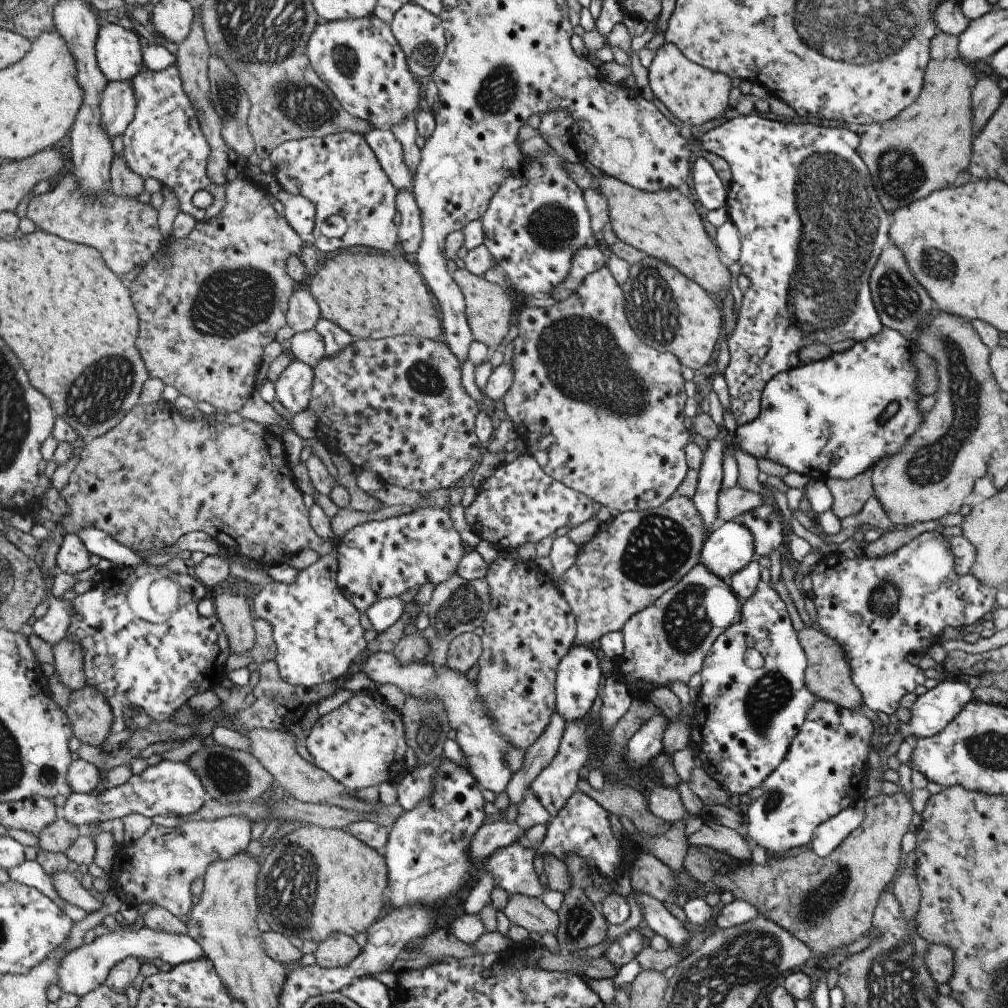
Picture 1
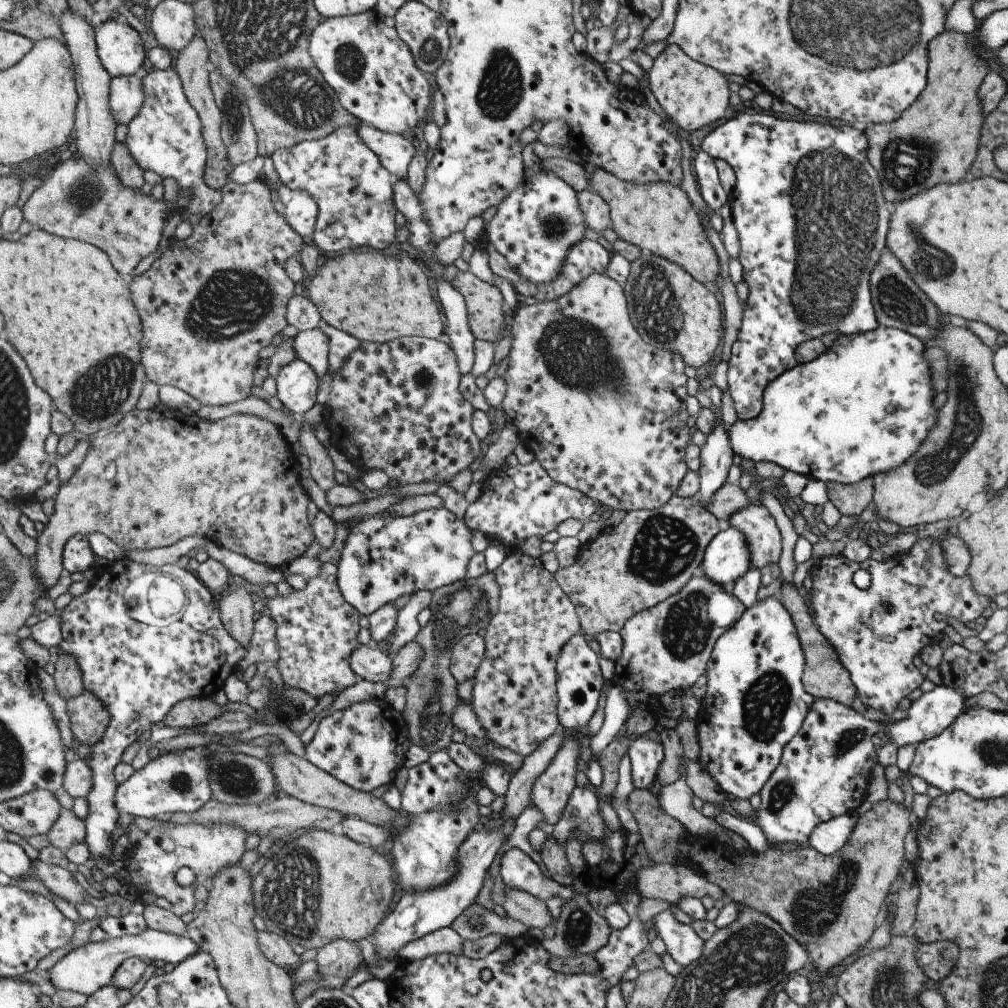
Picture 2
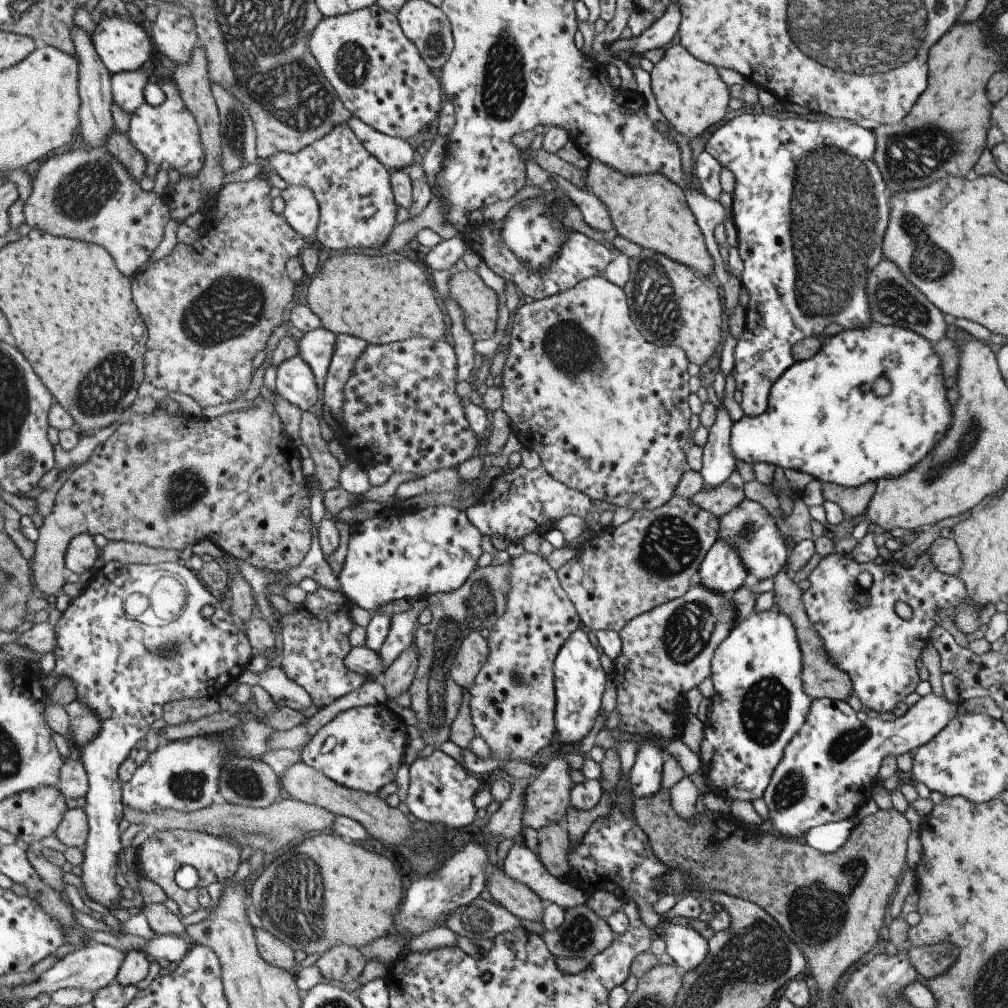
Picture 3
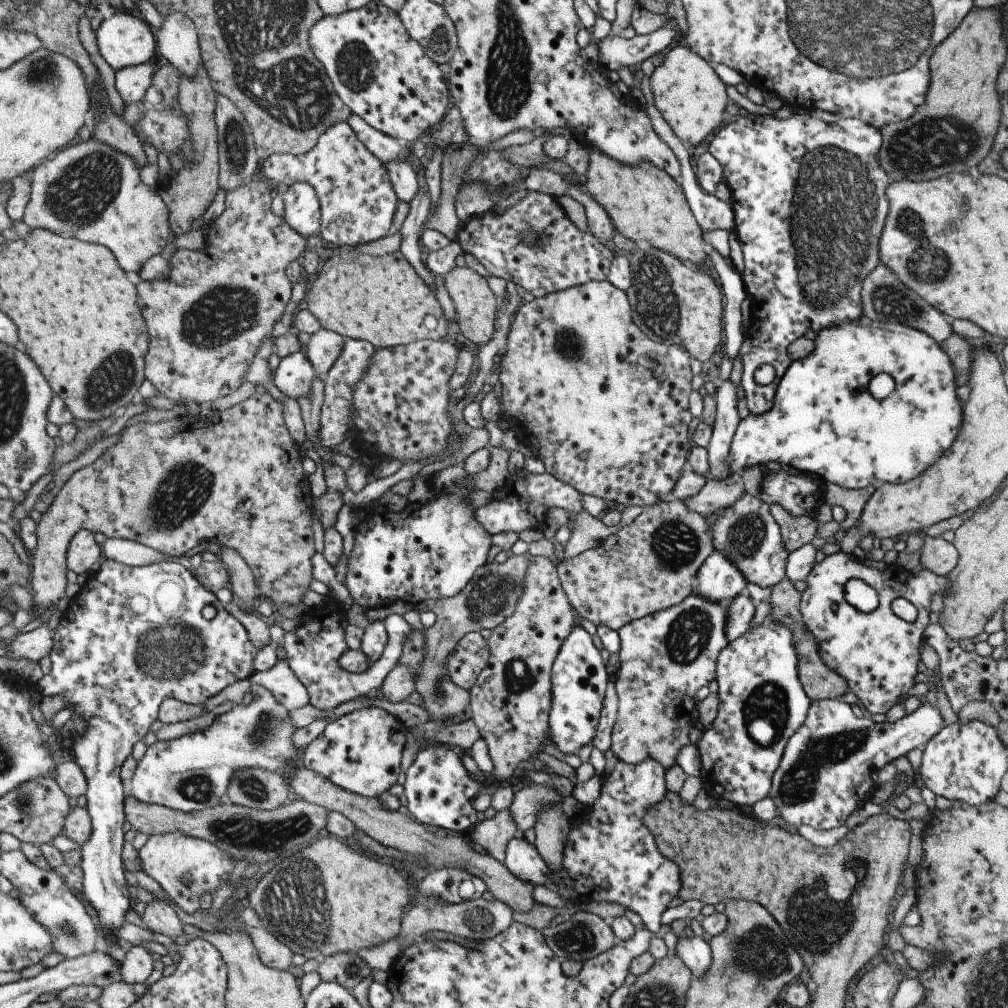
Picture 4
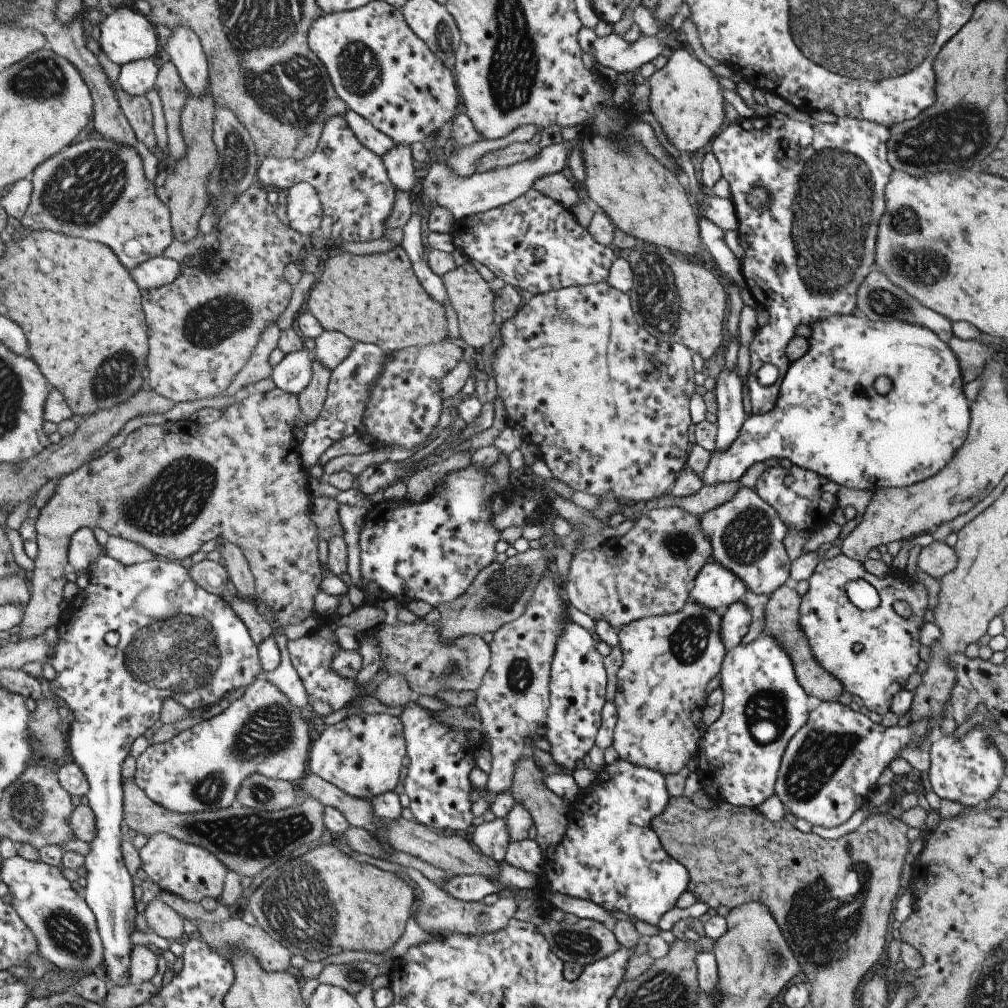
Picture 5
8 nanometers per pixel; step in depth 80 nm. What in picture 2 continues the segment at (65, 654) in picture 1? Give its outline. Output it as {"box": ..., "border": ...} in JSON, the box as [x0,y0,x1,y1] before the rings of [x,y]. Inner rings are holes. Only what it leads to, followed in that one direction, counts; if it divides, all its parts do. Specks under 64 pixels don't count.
{"box":[54,652,85,702],"border":[[[58,652],[54,656],[55,685],[59,696],[66,702],[81,696],[85,692],[82,672],[78,662],[68,655],[61,656]]]}

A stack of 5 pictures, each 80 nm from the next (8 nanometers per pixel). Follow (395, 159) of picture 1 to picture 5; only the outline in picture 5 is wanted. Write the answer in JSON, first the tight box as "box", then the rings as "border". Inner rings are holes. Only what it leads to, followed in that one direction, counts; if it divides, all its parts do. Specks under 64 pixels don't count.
{"box":[344,109,397,158],"border":[[[347,109],[344,117],[345,120],[348,120],[349,126],[353,129],[353,132],[356,132],[359,140],[365,146],[373,149],[373,152],[382,156],[382,158],[386,152],[389,152],[391,148],[397,145],[393,137],[379,130],[370,120],[361,116],[357,111]]]}

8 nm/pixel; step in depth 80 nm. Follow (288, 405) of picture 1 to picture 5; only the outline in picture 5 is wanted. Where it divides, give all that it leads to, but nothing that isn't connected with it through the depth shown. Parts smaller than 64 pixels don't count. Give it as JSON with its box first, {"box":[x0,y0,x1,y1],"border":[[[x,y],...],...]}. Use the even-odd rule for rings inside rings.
{"box":[272,348,313,396],"border":[[[307,348],[284,355],[272,374],[276,388],[299,396],[313,378],[313,361],[312,352]]]}

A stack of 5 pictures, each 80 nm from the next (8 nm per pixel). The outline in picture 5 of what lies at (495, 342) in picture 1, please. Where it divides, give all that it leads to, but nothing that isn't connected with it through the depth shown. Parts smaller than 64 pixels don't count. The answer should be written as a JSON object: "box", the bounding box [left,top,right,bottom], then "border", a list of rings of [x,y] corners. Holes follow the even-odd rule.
{"box":[442,260,493,350],"border":[[[468,260],[442,277],[457,317],[460,338],[476,350],[487,346],[491,342],[491,322],[493,322],[493,294],[489,286]]]}

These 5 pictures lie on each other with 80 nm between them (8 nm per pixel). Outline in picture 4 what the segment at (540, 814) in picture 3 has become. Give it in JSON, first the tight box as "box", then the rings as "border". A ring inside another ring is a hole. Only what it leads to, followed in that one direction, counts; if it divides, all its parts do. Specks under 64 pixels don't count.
{"box":[508,783,561,835],"border":[[[529,783],[515,793],[508,806],[509,814],[517,826],[517,835],[536,824],[536,812],[547,805],[561,804],[561,797],[549,787]]]}

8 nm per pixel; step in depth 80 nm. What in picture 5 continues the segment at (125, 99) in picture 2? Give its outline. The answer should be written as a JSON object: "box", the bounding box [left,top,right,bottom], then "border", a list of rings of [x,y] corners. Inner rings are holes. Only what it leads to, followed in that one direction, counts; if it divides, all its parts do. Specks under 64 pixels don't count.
{"box":[119,58,160,95],"border":[[[151,58],[121,66],[119,84],[132,95],[144,95],[156,86],[160,68]]]}

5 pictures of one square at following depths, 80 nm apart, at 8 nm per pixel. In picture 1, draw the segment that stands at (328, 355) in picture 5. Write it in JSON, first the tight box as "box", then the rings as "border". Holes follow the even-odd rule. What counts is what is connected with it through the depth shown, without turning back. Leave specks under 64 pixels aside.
{"box":[285,329,326,368],"border":[[[313,329],[296,333],[285,344],[299,361],[305,361],[315,368],[326,357],[324,336]]]}

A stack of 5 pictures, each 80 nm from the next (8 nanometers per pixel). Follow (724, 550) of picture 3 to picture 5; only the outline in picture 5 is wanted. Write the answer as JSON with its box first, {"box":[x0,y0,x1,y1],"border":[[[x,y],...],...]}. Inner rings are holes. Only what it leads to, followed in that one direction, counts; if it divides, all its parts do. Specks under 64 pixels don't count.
{"box":[688,560,745,611],"border":[[[708,560],[693,579],[688,601],[714,611],[741,601],[745,590],[732,572],[715,560]]]}

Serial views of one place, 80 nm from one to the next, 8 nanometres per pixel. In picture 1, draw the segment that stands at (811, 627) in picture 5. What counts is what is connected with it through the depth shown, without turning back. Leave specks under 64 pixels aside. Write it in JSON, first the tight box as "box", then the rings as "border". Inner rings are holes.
{"box":[808,531,997,716],"border":[[[929,531],[924,532],[912,539],[908,544],[902,546],[898,550],[889,553],[887,556],[872,558],[867,560],[865,554],[857,559],[849,559],[841,557],[839,553],[821,556],[808,573],[809,578],[812,582],[812,587],[808,593],[808,596],[813,601],[816,610],[817,626],[819,630],[824,633],[825,636],[832,638],[842,648],[844,657],[846,658],[847,664],[850,668],[851,682],[855,685],[855,688],[861,694],[860,702],[867,706],[867,708],[875,712],[884,712],[887,716],[893,714],[897,710],[899,700],[907,693],[911,693],[919,684],[923,684],[925,676],[923,671],[919,667],[911,665],[907,661],[909,654],[922,655],[923,651],[931,646],[933,643],[939,642],[941,634],[947,626],[954,628],[961,626],[969,626],[973,622],[984,622],[986,623],[989,613],[991,613],[991,606],[995,602],[995,593],[997,589],[989,587],[983,587],[980,582],[971,574],[957,575],[952,570],[953,555],[951,554],[948,538],[939,534],[939,532]]]}

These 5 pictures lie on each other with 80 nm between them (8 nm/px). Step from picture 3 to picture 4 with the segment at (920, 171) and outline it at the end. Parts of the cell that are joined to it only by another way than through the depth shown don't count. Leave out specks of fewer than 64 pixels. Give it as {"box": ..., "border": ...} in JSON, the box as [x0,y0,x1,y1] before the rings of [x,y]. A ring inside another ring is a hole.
{"box":[879,7,1007,182],"border":[[[971,7],[957,28],[942,40],[932,52],[928,67],[930,83],[925,102],[905,122],[895,122],[879,128],[883,144],[879,148],[879,166],[886,172],[888,182],[901,178],[931,180],[949,172],[968,172],[990,151],[1000,123],[1000,104],[996,89],[999,71],[1007,56],[1007,40],[1003,37],[1001,13],[995,7]]]}

